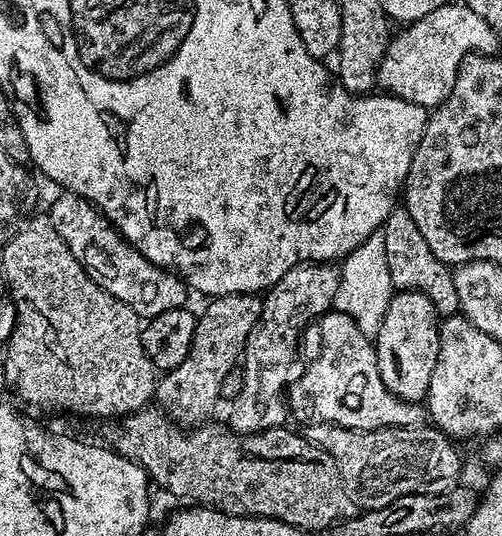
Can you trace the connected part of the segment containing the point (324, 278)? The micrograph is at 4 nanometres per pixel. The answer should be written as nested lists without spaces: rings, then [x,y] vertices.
[[[332,263],[303,264],[287,270],[287,274],[264,293],[261,317],[247,338],[241,361],[245,373],[243,390],[232,401],[233,412],[227,419],[233,431],[249,435],[286,425],[289,418],[286,390],[299,372],[296,369],[297,343],[313,319],[320,319],[332,309],[340,277],[340,269]]]

